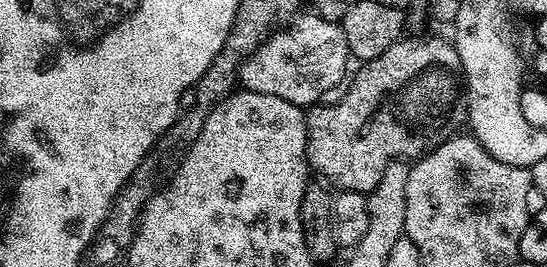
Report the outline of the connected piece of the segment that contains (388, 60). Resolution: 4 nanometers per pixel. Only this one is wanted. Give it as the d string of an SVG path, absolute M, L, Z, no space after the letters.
M404 36L402 39L395 41L385 51L381 51L381 55L377 55L377 59L372 61L364 61L357 71L350 78L350 85L345 97L339 103L332 105L323 105L316 103L310 106L307 113L307 164L313 170L316 169L318 176L322 178L328 186L334 187L339 191L349 193L362 193L364 195L373 191L373 187L377 187L377 183L381 183L381 175L385 175L385 171L396 159L407 159L403 157L411 157L410 159L418 159L424 153L440 145L446 141L448 137L456 136L460 132L459 129L464 128L467 121L467 103L465 100L465 81L463 68L461 67L461 55L457 55L454 44L450 40L447 41L443 37L410 37Z

